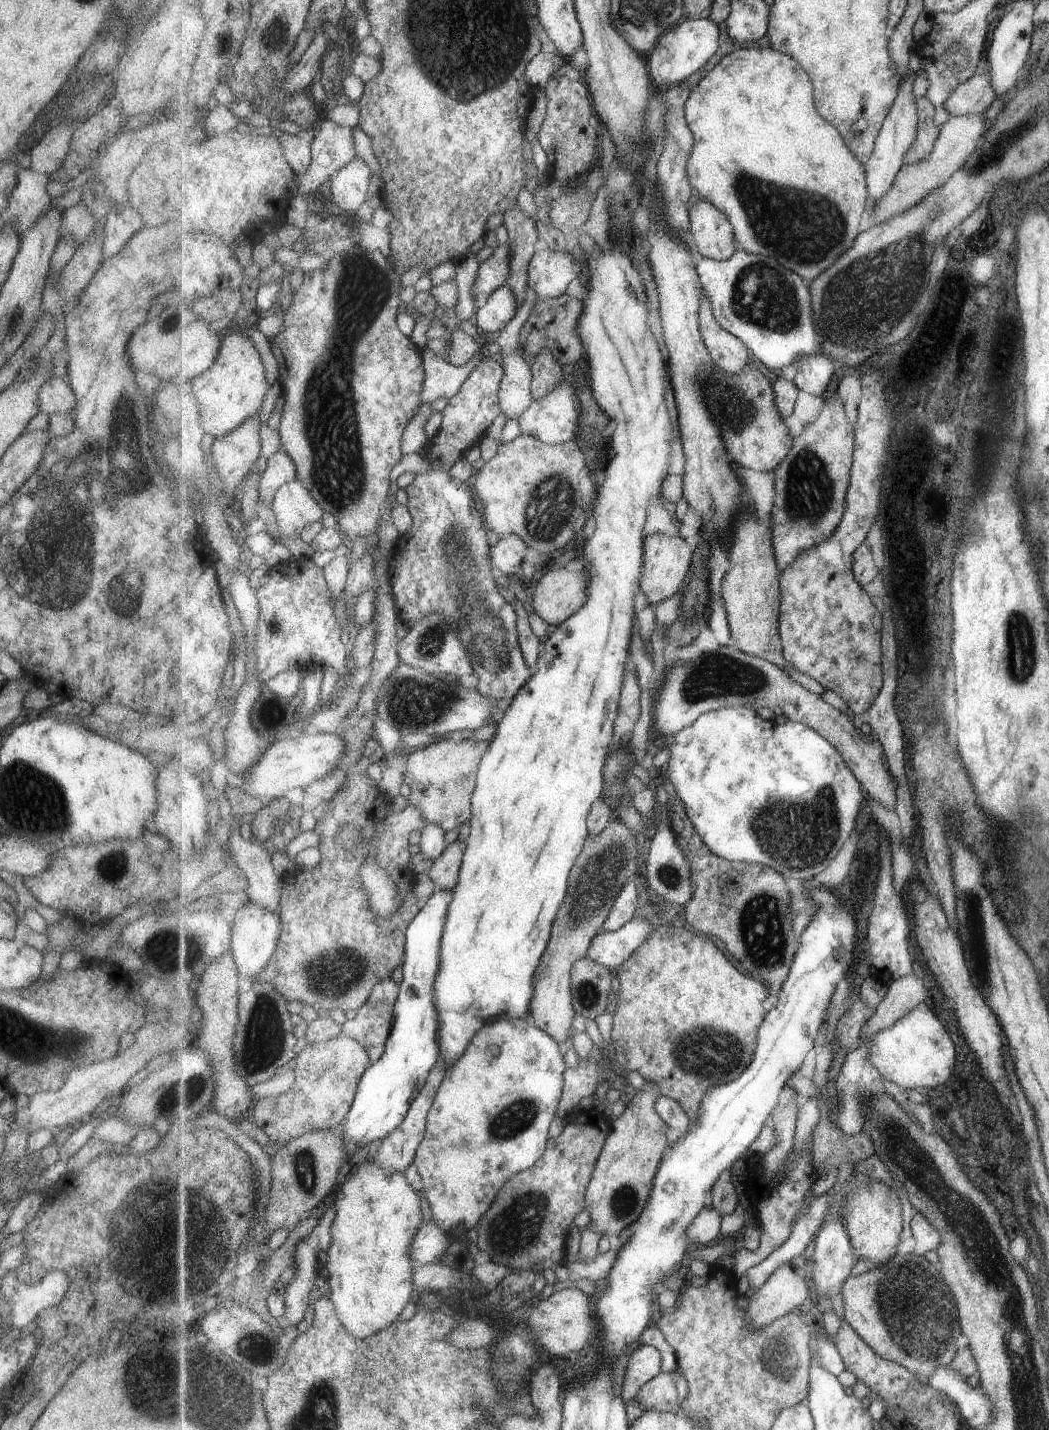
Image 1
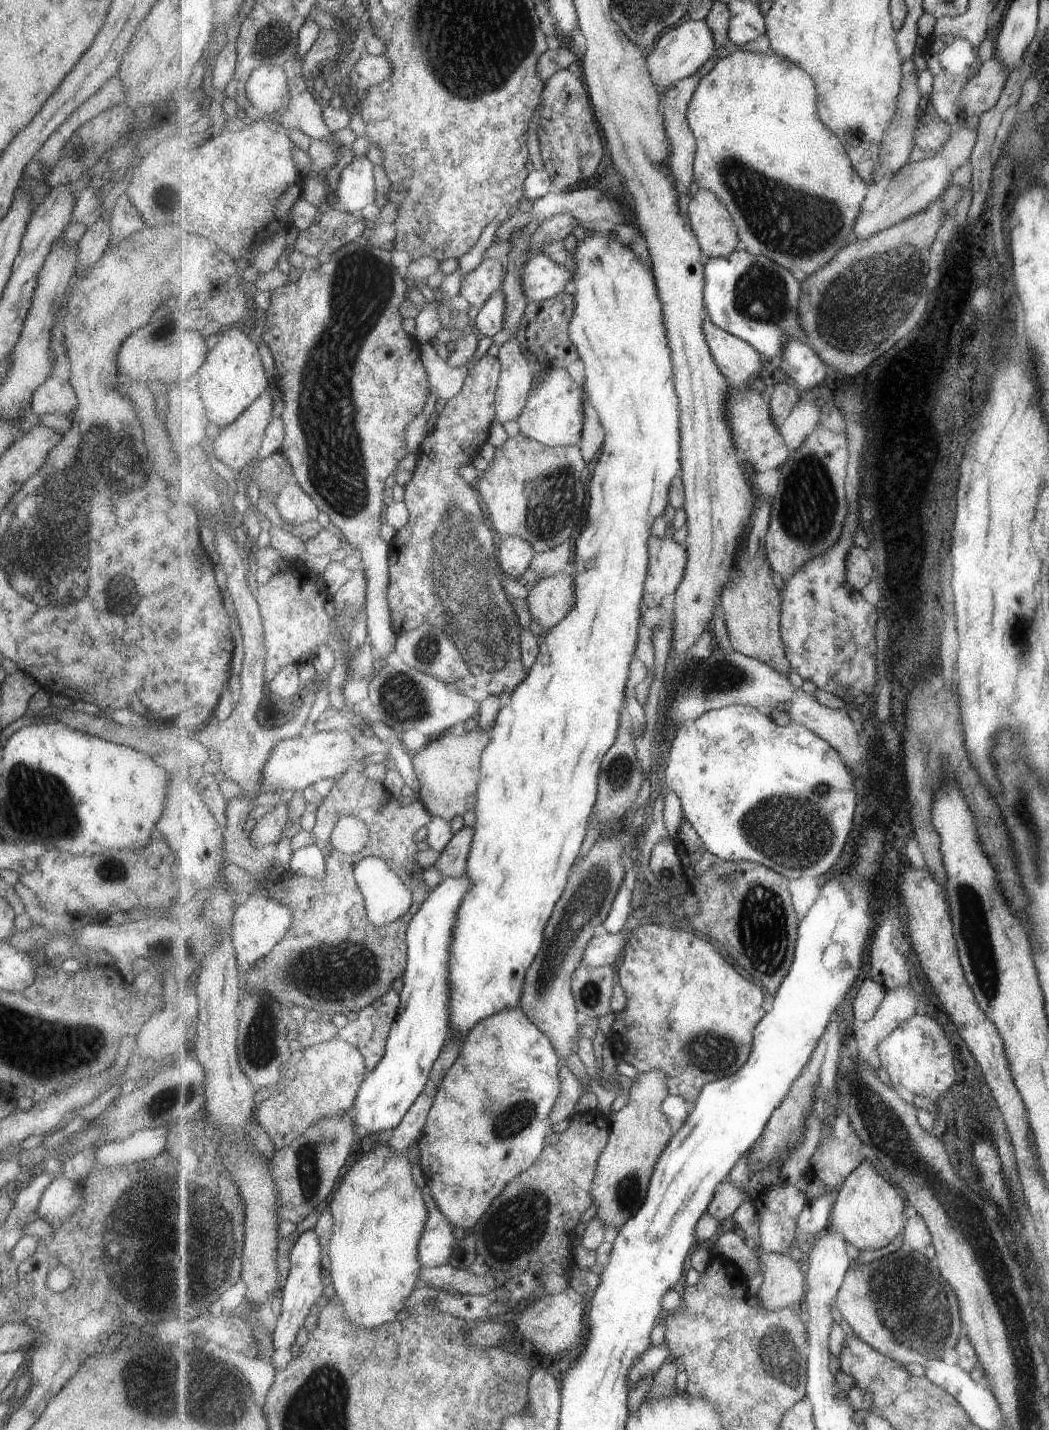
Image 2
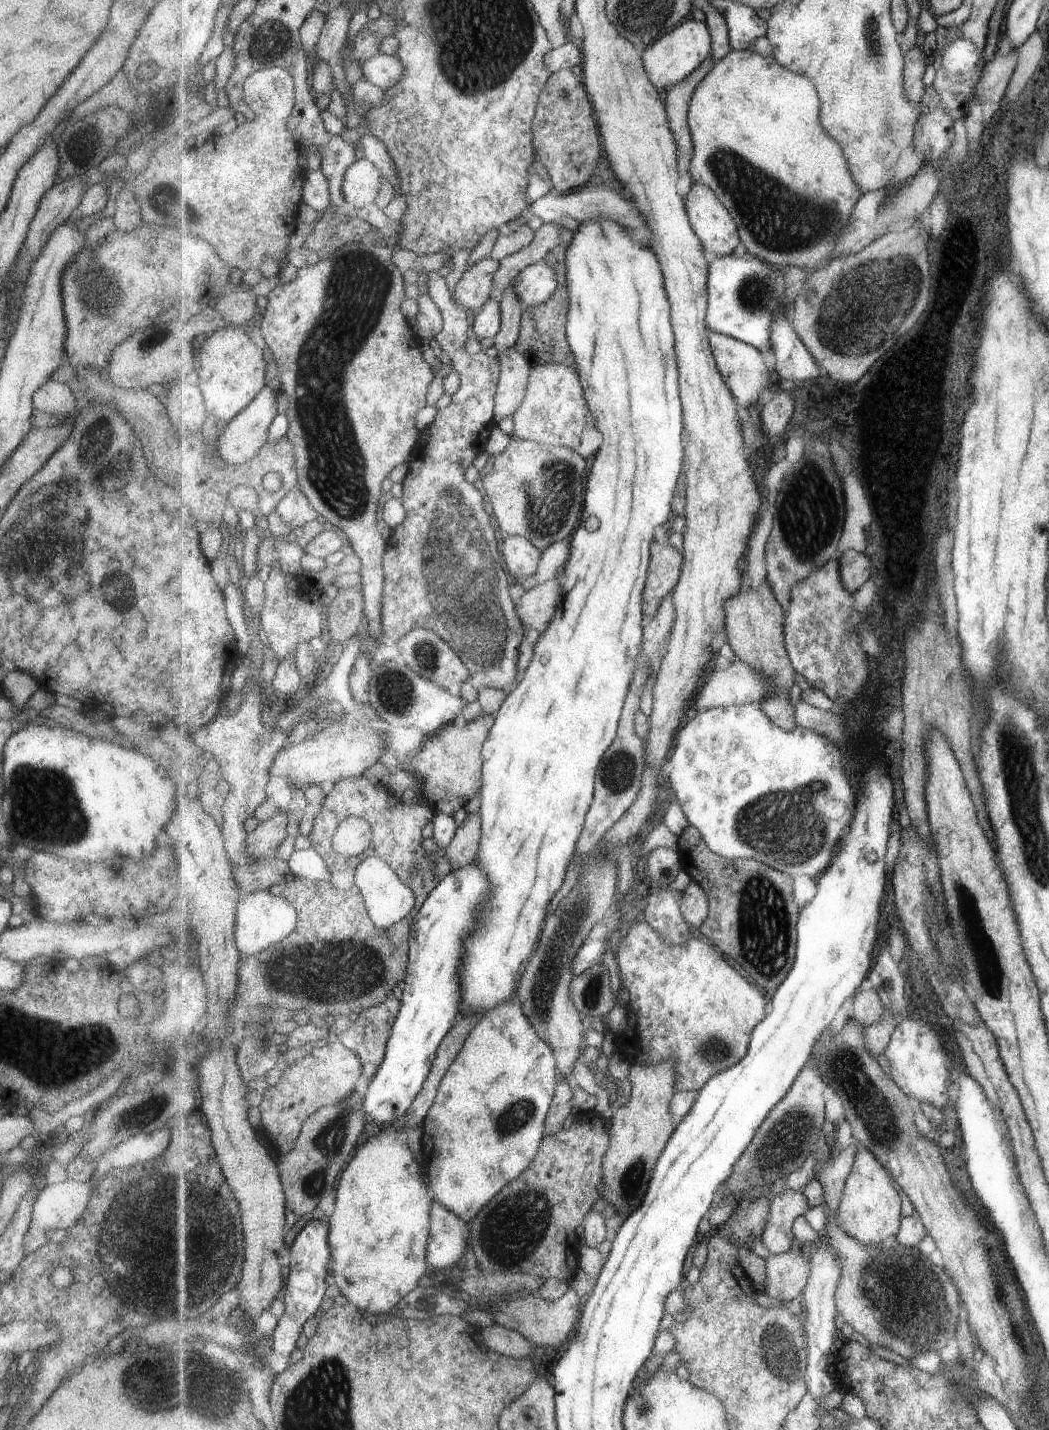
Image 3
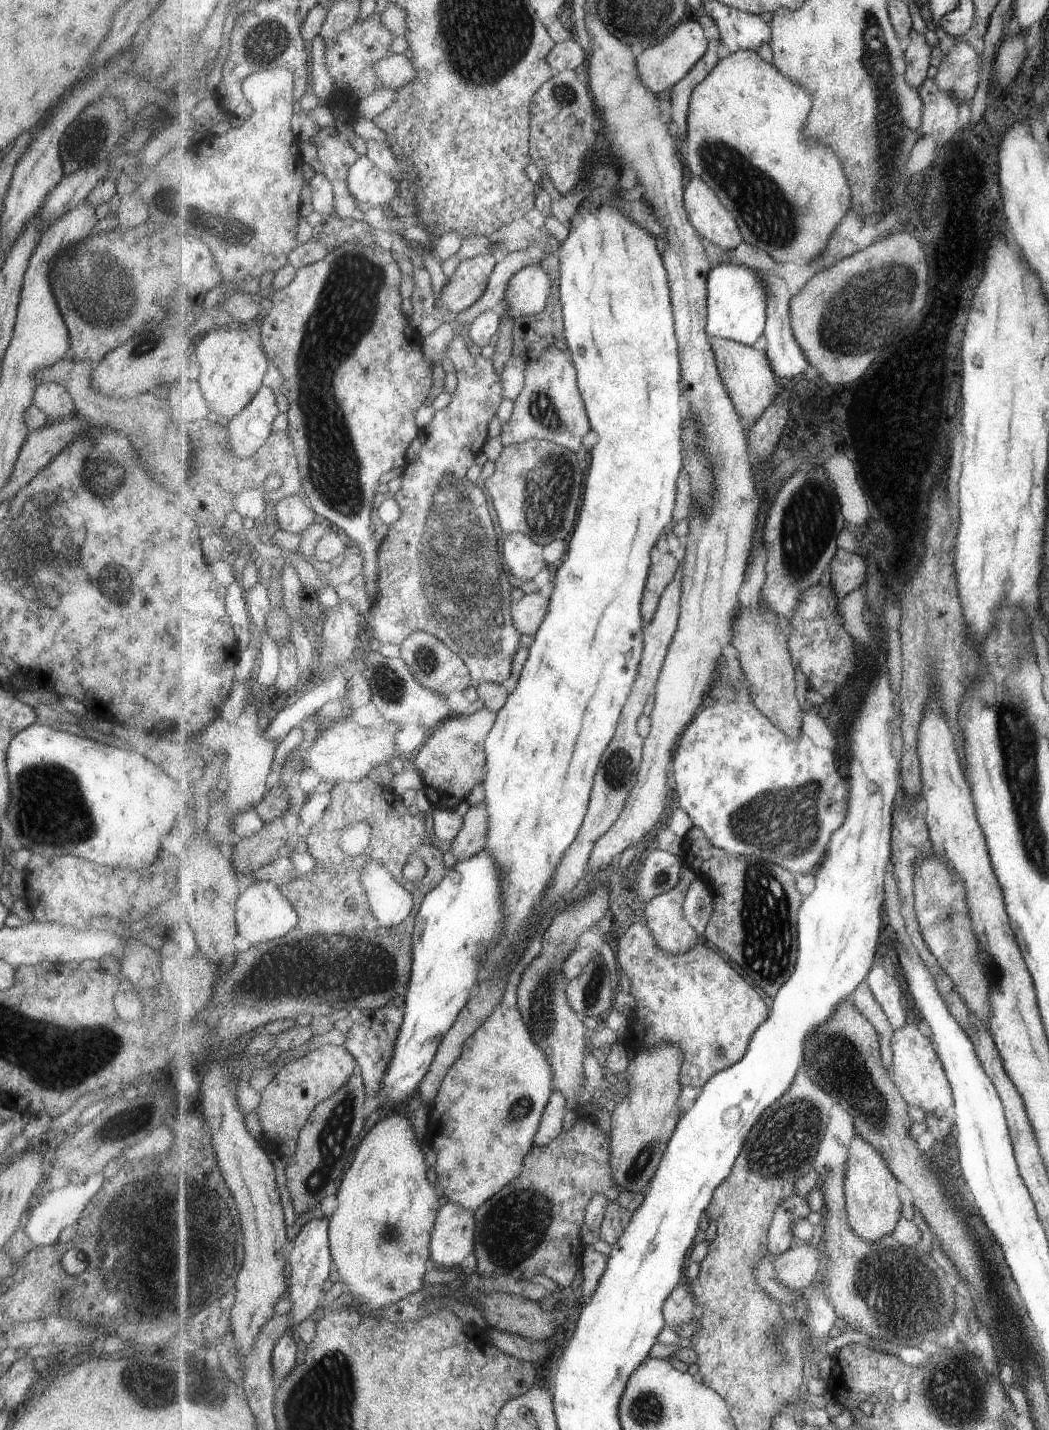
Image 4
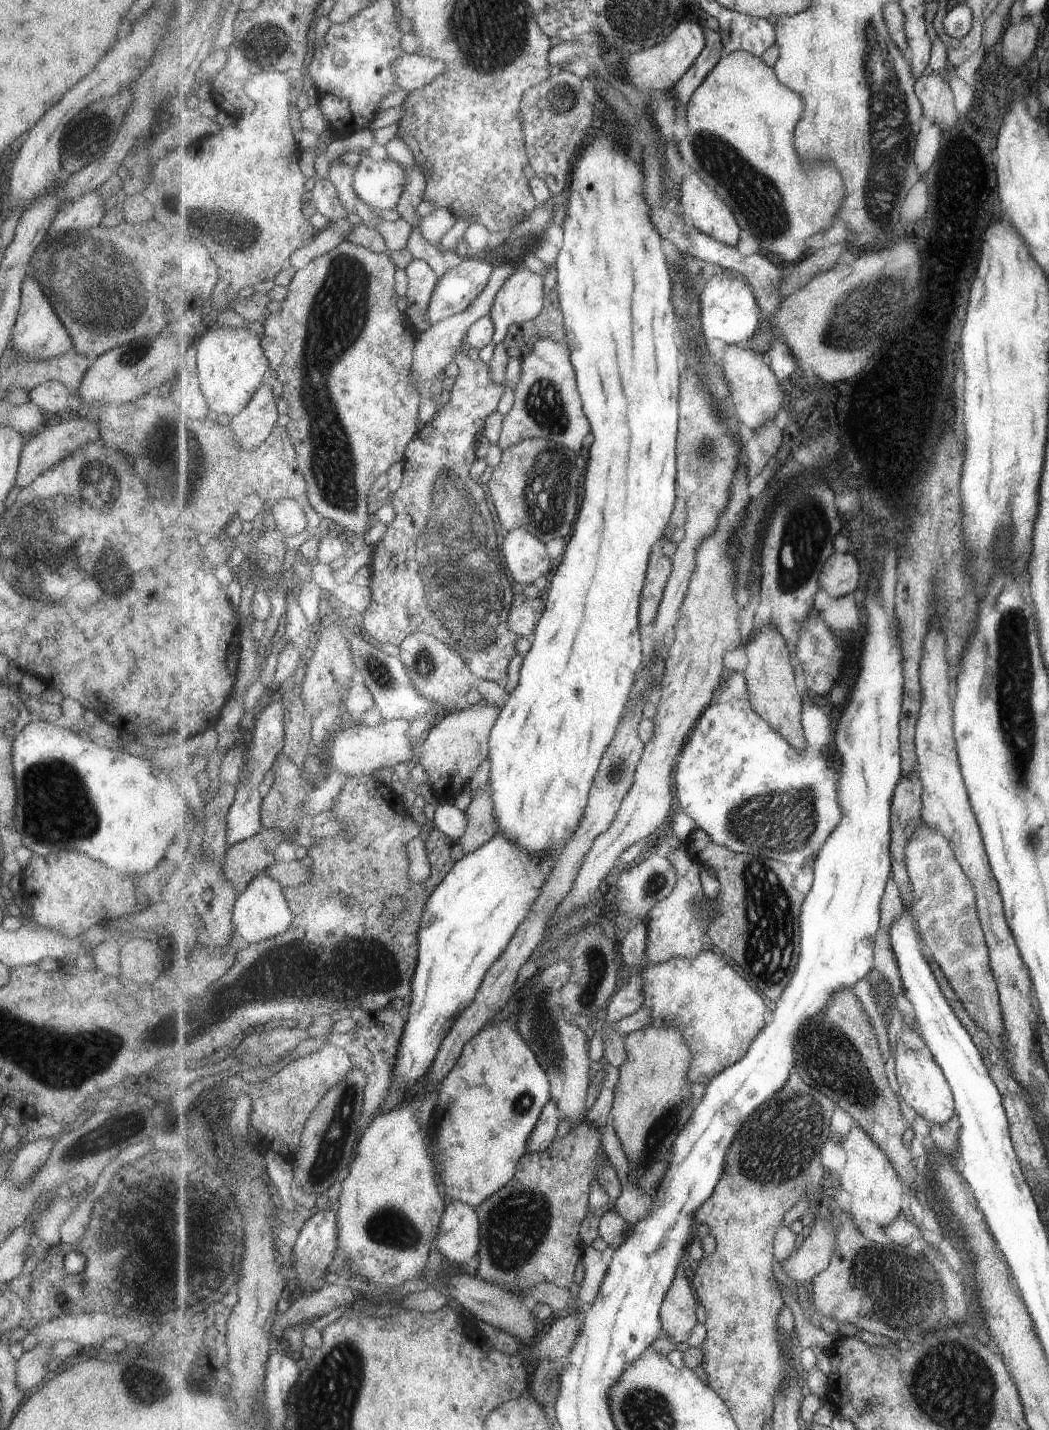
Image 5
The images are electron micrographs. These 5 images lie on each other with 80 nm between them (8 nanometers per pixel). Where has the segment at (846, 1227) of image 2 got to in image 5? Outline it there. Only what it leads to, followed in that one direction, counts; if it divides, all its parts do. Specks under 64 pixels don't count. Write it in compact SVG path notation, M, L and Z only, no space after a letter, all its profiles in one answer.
M854 1123L850 1131L840 1140L847 1154L844 1170L838 1181L851 1196L850 1213L855 1221L868 1220L883 1230L901 1214L901 1200L905 1182L899 1180L899 1173L889 1155L870 1137L859 1124Z

